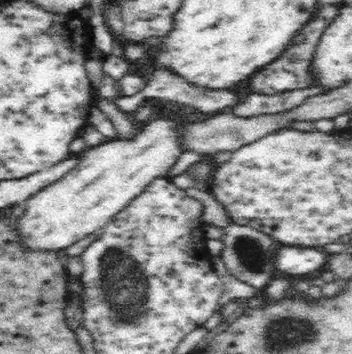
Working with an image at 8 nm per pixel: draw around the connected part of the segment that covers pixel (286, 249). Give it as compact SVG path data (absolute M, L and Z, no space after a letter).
M282 245L276 252L275 266L279 274L287 277L300 277L319 271L329 262L331 253L315 247Z

